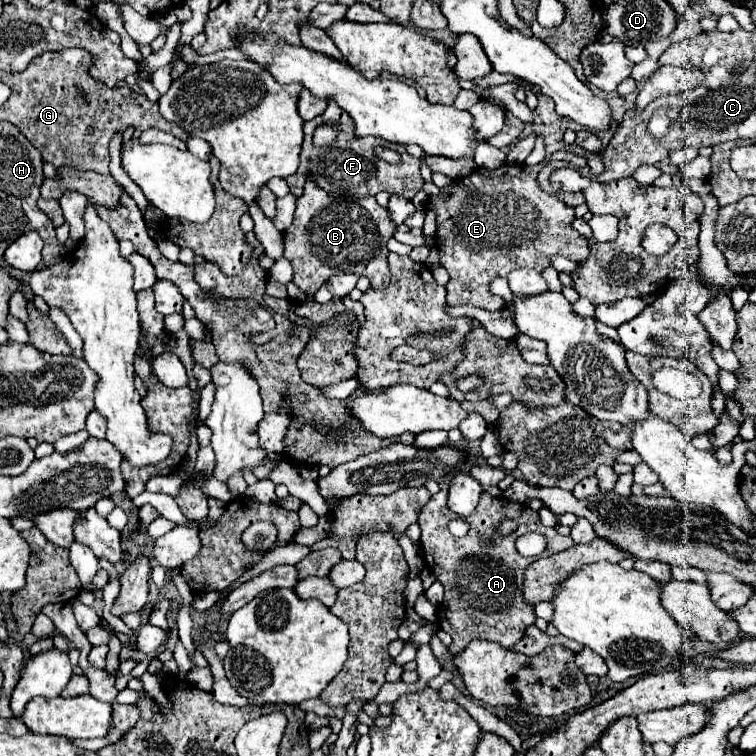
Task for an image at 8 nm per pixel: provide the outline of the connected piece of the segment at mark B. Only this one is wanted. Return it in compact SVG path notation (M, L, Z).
M308 180L304 194L296 200L292 226L284 230L284 258L292 262L294 284L310 296L314 296L330 276L346 272L366 276L374 288L384 288L390 282L386 242L394 232L396 224L390 220L386 208L372 196L344 200L326 194Z

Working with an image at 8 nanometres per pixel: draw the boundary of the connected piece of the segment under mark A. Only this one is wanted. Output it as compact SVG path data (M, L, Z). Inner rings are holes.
M446 490L434 494L422 512L418 514L418 526L422 530L422 556L424 564L434 572L434 576L444 584L444 602L438 606L438 626L452 636L450 652L458 654L470 640L490 640L498 642L500 646L510 648L522 636L526 626L534 624L534 606L528 606L522 600L522 572L524 568L534 562L536 558L552 556L560 550L572 548L574 540L570 536L560 536L556 528L542 526L538 512L528 508L526 504L516 504L506 498L492 498L490 494L482 492L480 502L466 520L470 530L464 538L454 538L448 532L448 520L454 518L454 512L446 506ZM502 518L516 518L518 530L510 536L494 534L494 526ZM526 532L542 532L548 538L548 546L540 556L524 558L518 554L514 542L518 536Z

